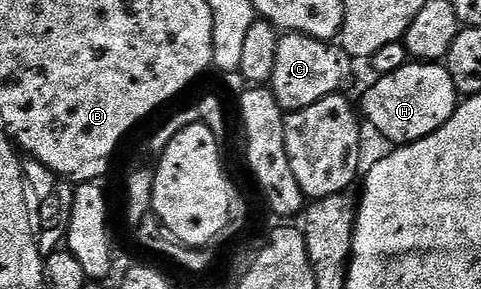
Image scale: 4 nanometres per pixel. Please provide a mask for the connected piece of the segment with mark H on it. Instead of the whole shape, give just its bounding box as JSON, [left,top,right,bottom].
[359,60,460,145]

